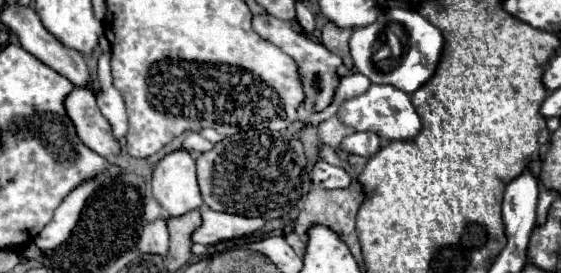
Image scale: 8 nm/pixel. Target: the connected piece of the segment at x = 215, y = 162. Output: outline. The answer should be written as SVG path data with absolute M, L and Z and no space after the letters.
M268 129L226 137L196 159L198 185L204 203L214 211L278 219L290 213L310 191L310 177L302 143Z

